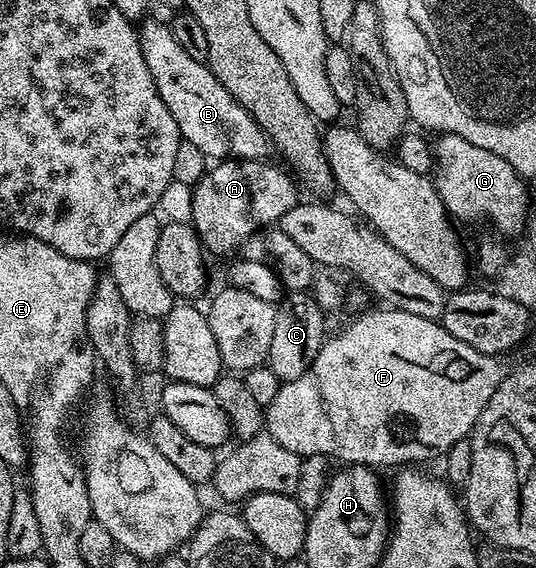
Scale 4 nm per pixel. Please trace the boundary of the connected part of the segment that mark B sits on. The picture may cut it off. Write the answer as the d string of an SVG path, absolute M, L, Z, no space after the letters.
M151 18L141 21L138 26L142 60L146 60L146 68L150 68L162 104L170 108L170 116L174 116L174 124L178 124L181 139L194 144L194 148L198 148L208 160L267 159L274 147L254 116L250 116L250 112L246 112L246 108L222 88L207 64L193 60L178 45L167 21Z

